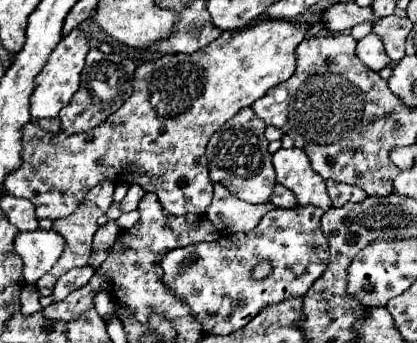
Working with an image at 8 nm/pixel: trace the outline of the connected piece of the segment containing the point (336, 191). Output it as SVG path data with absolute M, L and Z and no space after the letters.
M326 181L326 185L328 185L328 195L330 195L334 207L342 207L350 201L358 203L358 201L366 199L366 193L360 187L338 183L338 181Z

